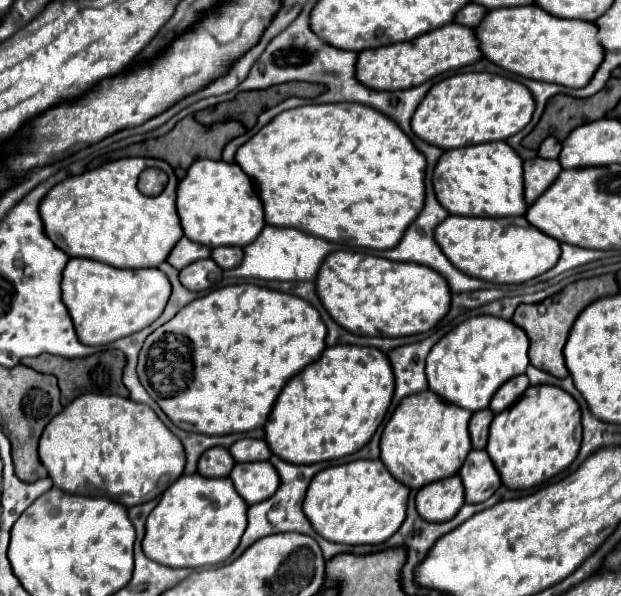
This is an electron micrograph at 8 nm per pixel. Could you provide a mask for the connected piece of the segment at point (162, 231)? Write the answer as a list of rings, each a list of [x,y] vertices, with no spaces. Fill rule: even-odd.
[[[146,157],[118,159],[58,183],[42,199],[40,217],[52,243],[70,257],[88,257],[122,269],[158,267],[172,251],[172,245],[184,237],[176,213],[176,185],[178,177],[166,161]],[[146,167],[158,167],[170,177],[158,197],[146,197],[136,187],[138,175]]]

